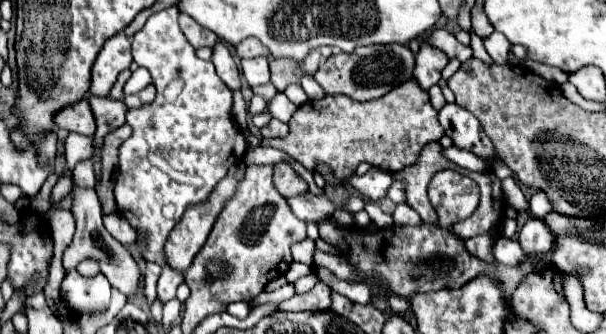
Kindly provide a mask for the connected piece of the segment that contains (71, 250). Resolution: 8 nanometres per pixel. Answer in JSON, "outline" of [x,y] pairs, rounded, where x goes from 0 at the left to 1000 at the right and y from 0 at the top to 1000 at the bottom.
{"outline":[[[124,563],[124,599],[120,599],[120,623],[117,623],[124,659],[127,659],[127,695],[120,707],[120,725],[107,743],[104,754],[104,802],[107,814],[124,808],[130,784],[137,778],[157,778],[167,802],[167,814],[177,826],[177,838],[183,844],[186,862],[193,862],[196,874],[203,874],[206,886],[219,886],[226,880],[229,856],[233,856],[233,808],[229,790],[223,784],[223,772],[216,766],[216,754],[193,725],[173,683],[167,665],[167,611],[160,599],[160,581],[153,563]]]}

